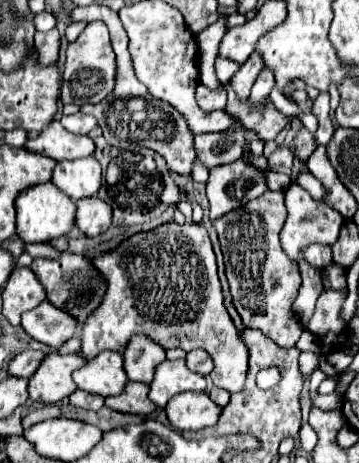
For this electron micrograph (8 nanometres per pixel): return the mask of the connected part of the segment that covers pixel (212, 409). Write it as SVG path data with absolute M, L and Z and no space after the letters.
M184 392L176 394L168 406L166 414L172 428L184 430L202 430L206 426L216 424L222 408L210 400L206 392Z

